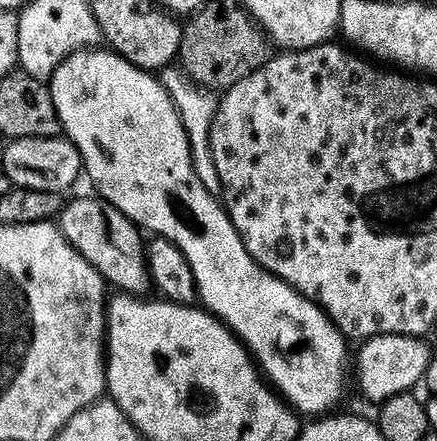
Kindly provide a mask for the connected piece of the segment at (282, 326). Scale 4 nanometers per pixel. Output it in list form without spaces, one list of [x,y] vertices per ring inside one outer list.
[[[85,49],[66,56],[47,80],[63,134],[79,151],[83,174],[92,178],[95,194],[113,203],[137,227],[153,231],[153,236],[168,239],[182,249],[192,266],[203,310],[211,311],[248,348],[264,378],[293,411],[304,417],[320,417],[339,408],[336,406],[344,395],[344,370],[350,367],[349,340],[317,303],[311,303],[250,257],[221,200],[212,196],[215,194],[204,186],[192,167],[192,150],[184,122],[163,82],[153,72],[135,67],[115,51],[100,50]]]

